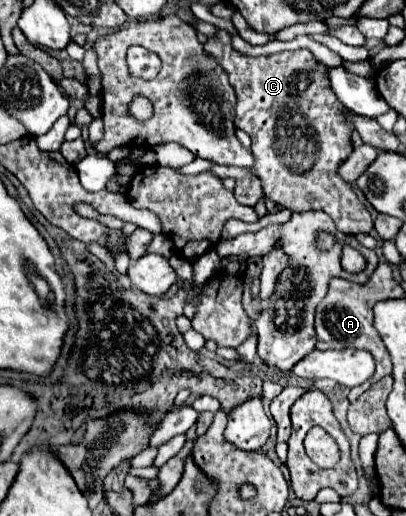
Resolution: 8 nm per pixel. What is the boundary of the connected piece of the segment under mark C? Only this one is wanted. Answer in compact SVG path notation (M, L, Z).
M216 30L204 48L228 72L230 84L236 90L236 128L252 138L254 174L262 180L264 194L292 212L326 212L344 234L370 234L374 222L368 210L352 186L336 174L336 168L354 148L350 144L352 128L340 118L344 106L330 90L326 66L310 50L246 56L232 48L232 38L226 30Z

